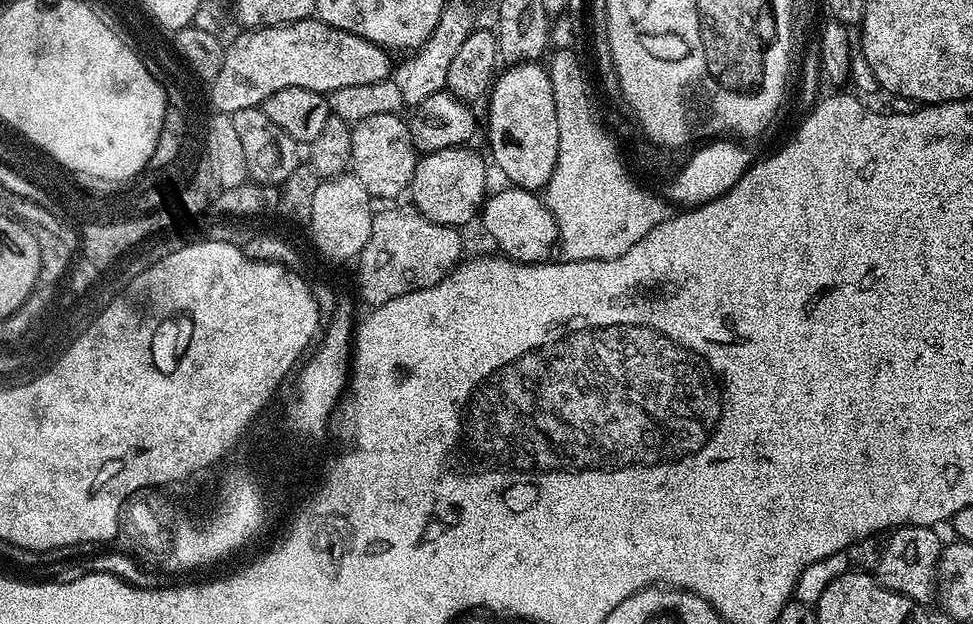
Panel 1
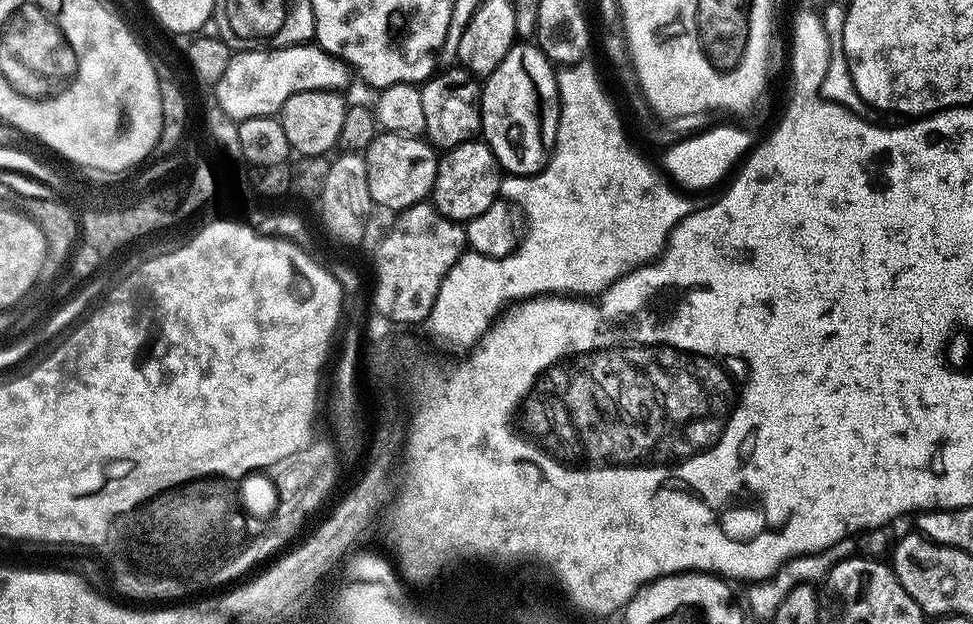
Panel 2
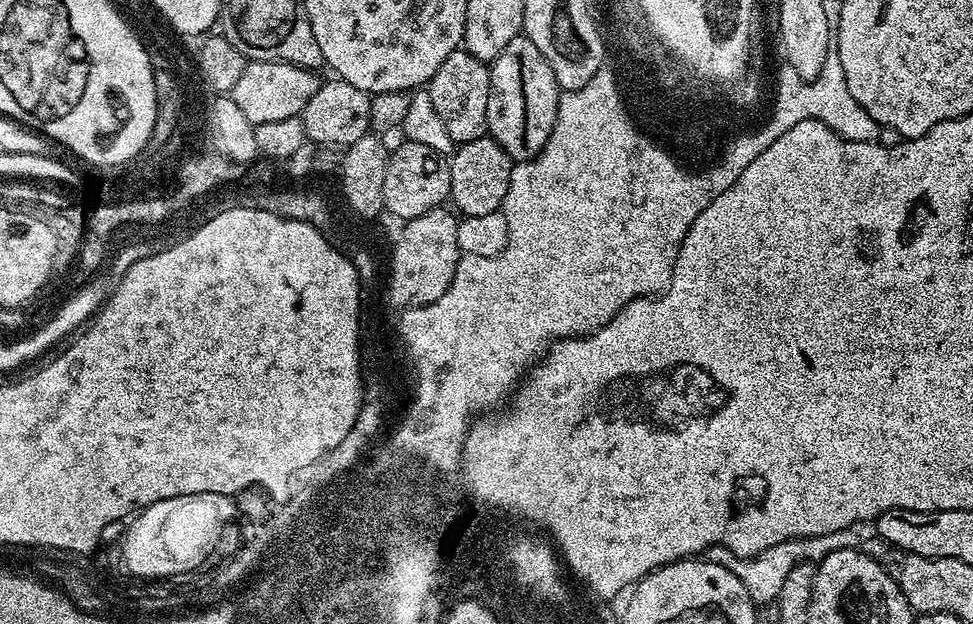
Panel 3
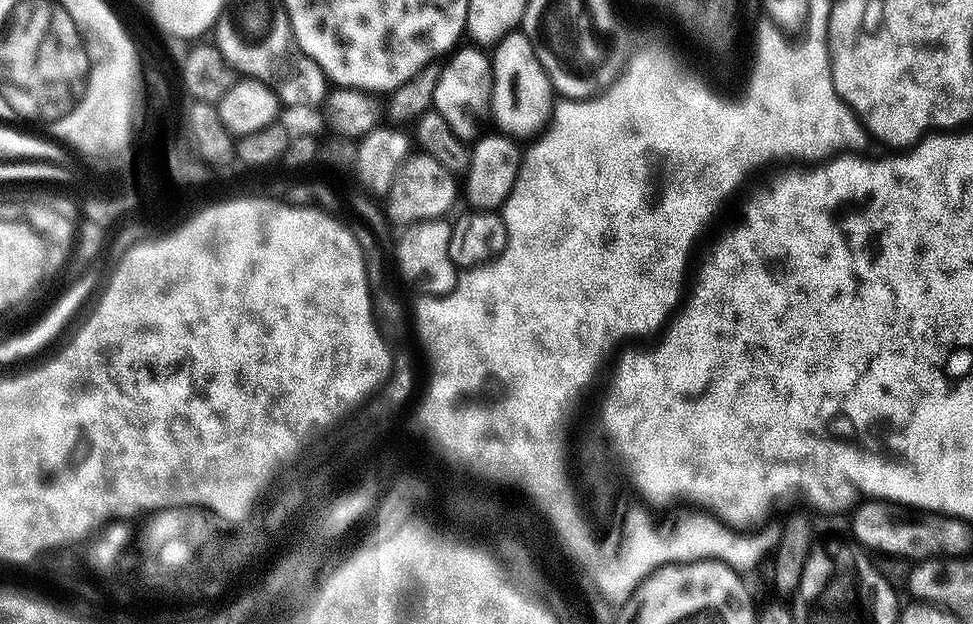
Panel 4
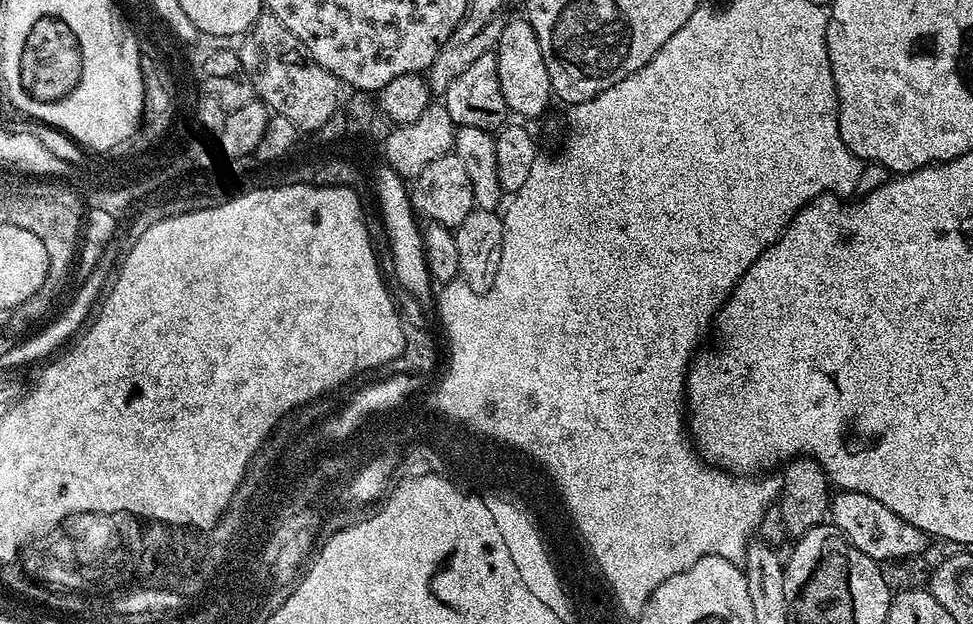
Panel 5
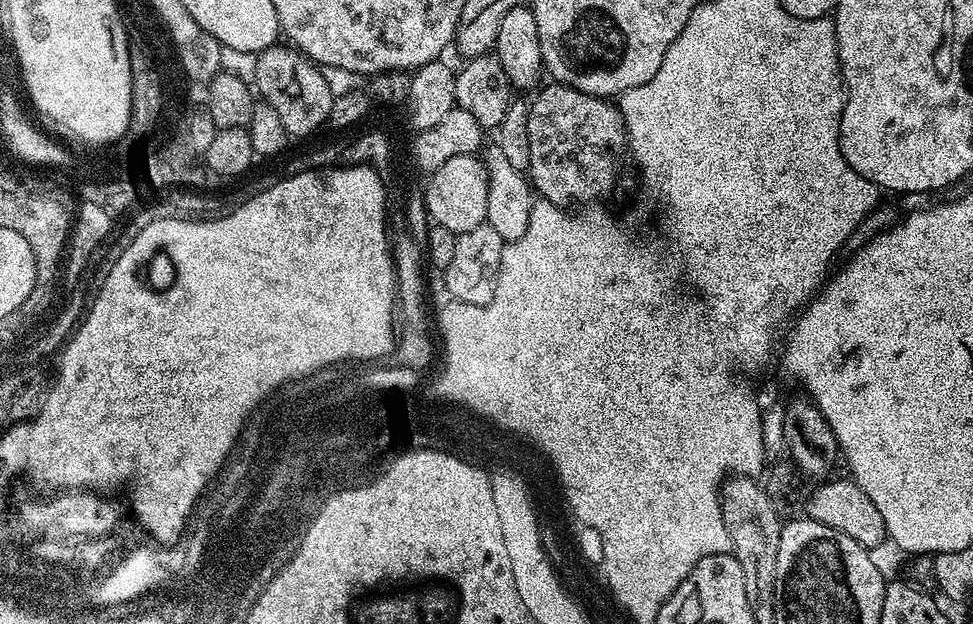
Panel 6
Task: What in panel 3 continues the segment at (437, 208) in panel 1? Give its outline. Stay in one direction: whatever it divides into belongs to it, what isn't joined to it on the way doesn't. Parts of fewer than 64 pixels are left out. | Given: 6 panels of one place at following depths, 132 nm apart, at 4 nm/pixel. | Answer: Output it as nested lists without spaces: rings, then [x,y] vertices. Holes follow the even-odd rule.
[[[485,134],[474,142],[459,145],[450,156],[450,204],[461,217],[501,211],[506,190],[510,190],[512,159]]]

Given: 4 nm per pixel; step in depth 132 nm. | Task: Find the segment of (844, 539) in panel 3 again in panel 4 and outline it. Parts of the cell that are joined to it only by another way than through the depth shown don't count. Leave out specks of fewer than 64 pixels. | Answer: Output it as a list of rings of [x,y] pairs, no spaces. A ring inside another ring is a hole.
[[[640,508],[630,509],[625,516],[623,513],[614,562],[621,585],[640,580],[653,565],[663,568],[665,564],[692,564],[696,560],[721,560],[735,572],[748,574],[751,568],[763,562],[764,555],[766,560],[780,540],[779,531],[771,532],[768,526],[759,530],[737,530],[707,510],[690,511],[694,512],[684,512],[674,517],[672,524],[655,524],[651,514]]]

